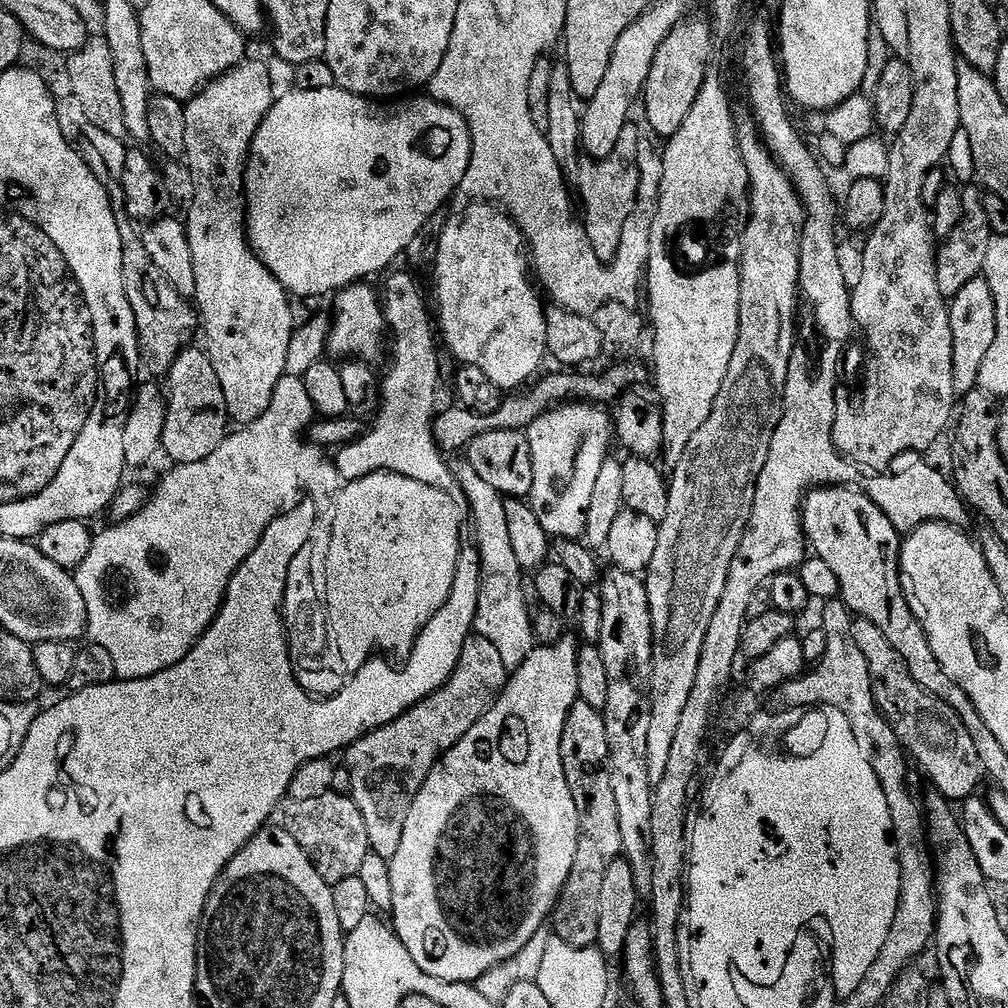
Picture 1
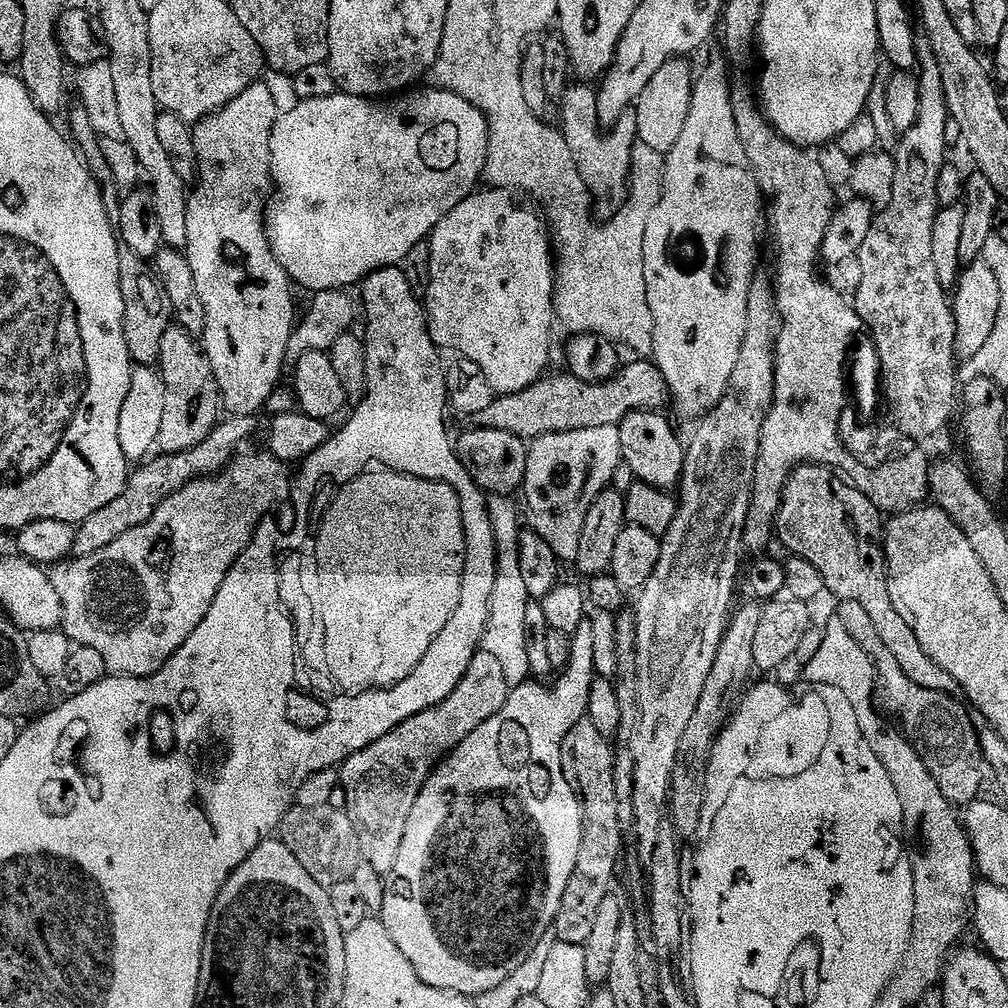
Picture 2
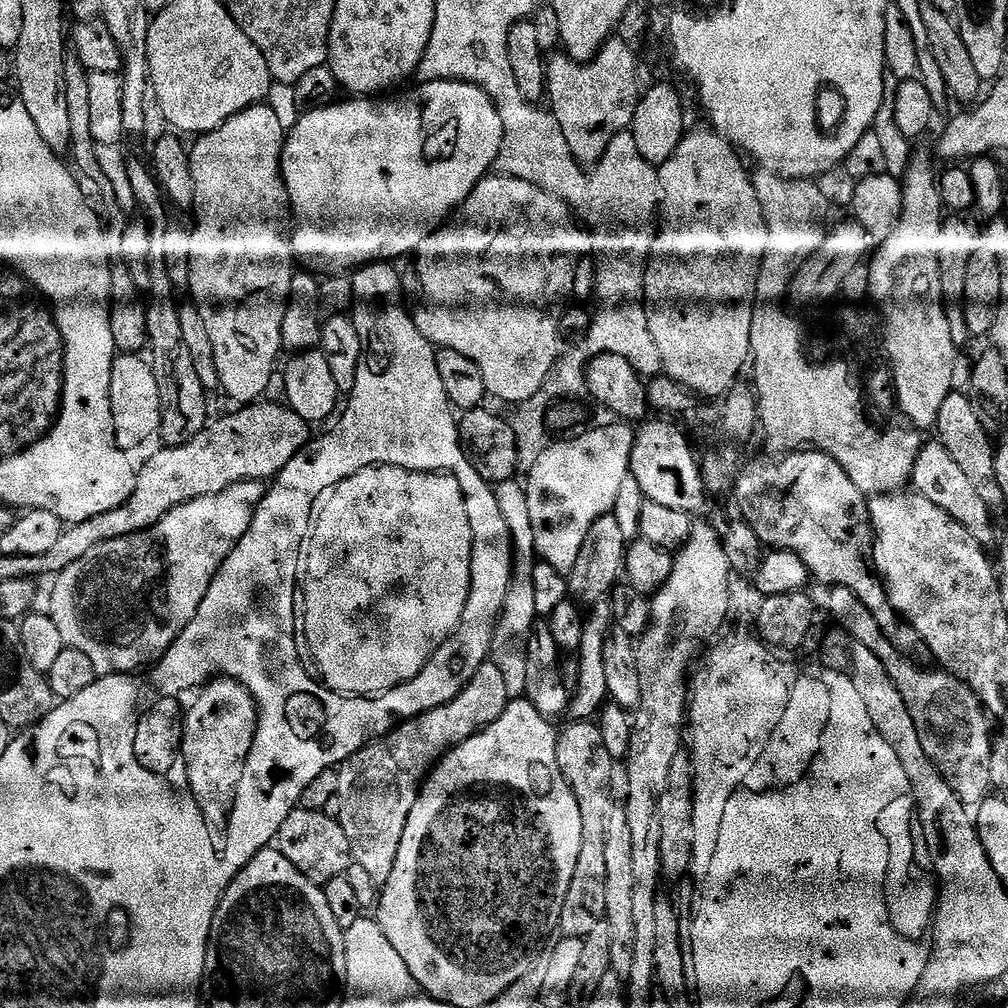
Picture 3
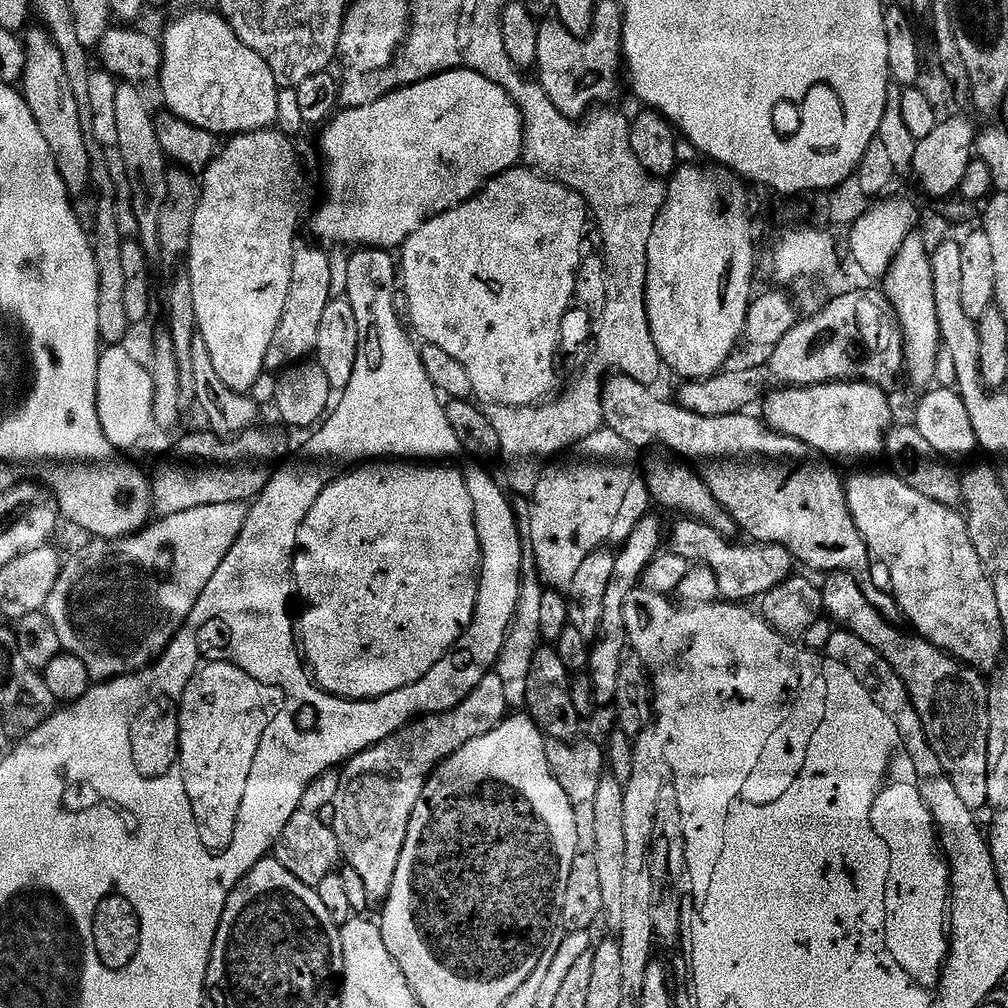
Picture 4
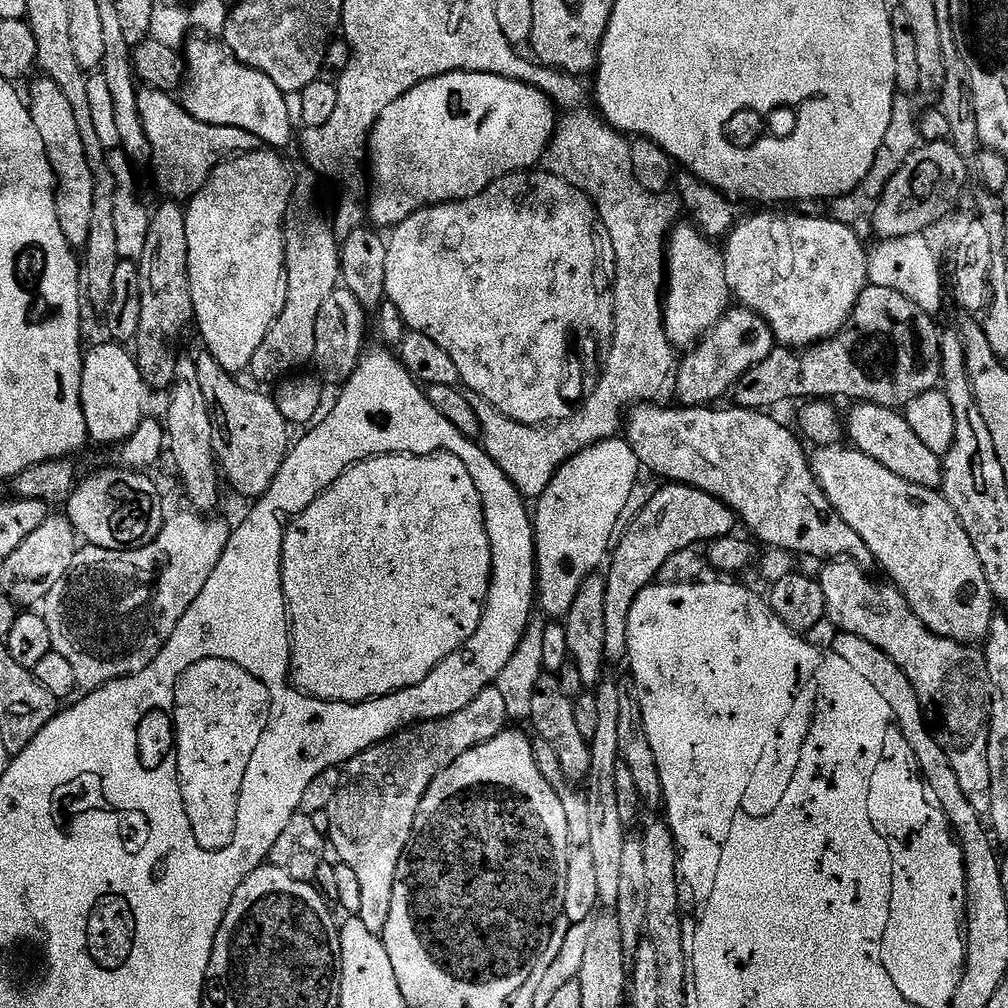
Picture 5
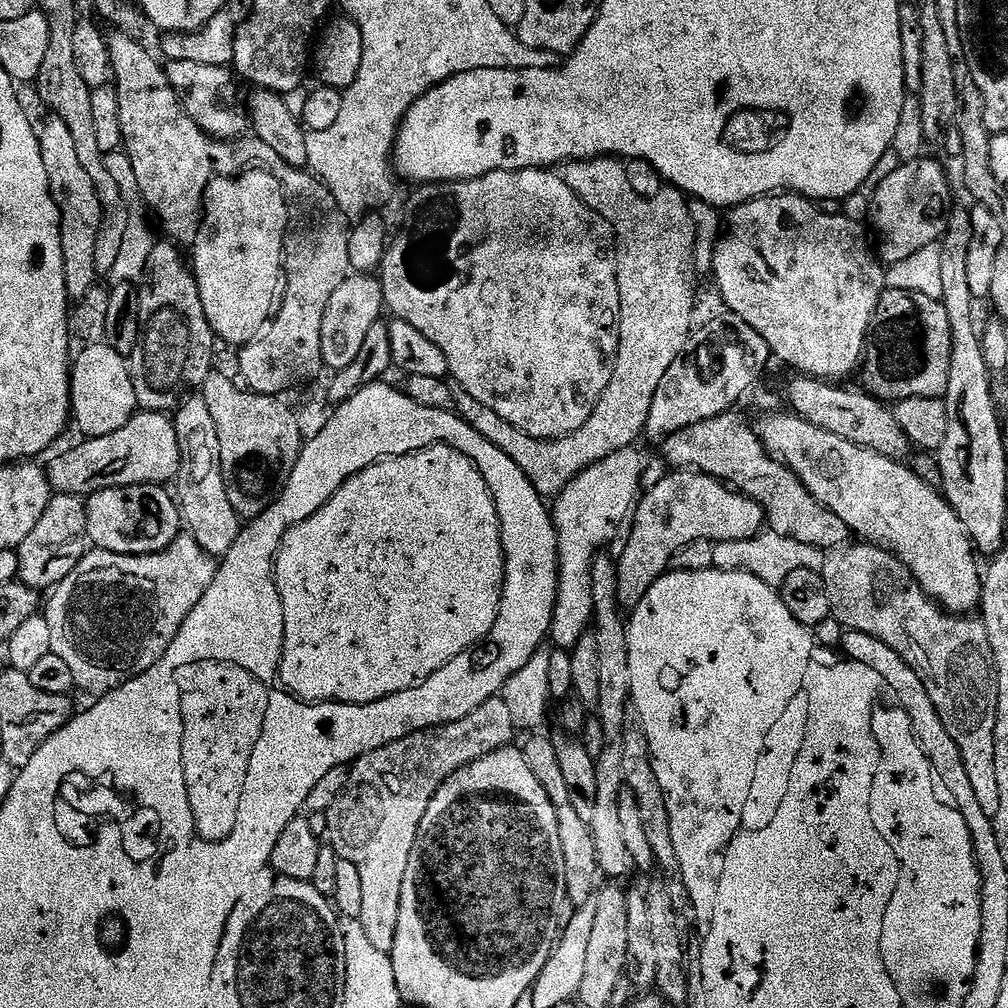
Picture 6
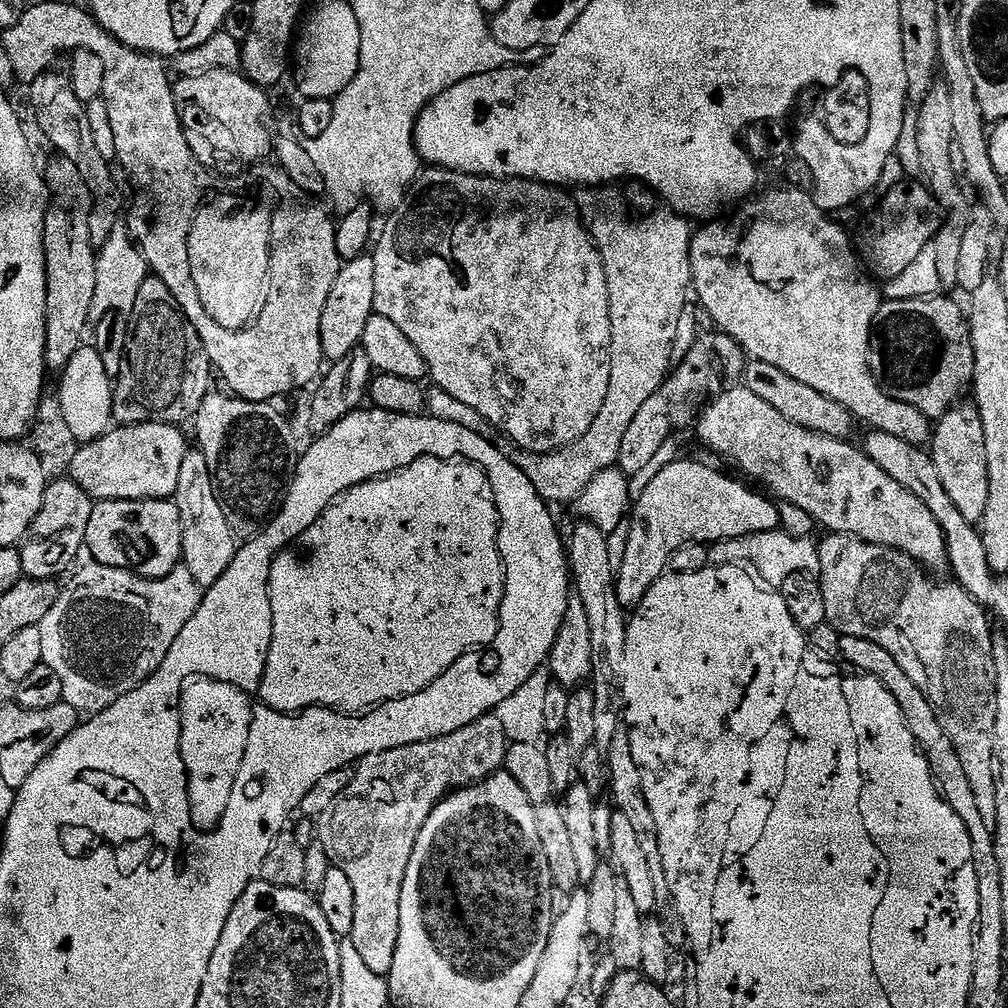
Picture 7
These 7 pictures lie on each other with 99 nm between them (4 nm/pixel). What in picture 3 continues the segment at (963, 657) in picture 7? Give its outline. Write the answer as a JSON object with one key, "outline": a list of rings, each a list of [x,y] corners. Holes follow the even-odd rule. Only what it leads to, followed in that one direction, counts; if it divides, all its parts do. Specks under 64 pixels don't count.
{"outline":[[[832,586],[827,592],[828,612],[836,619],[835,627],[857,639],[878,658],[910,712],[927,758],[930,758],[932,765],[944,775],[944,781],[950,786],[950,790],[954,790],[965,808],[979,808],[983,800],[989,799],[994,788],[990,778],[994,731],[992,732],[991,726],[988,725],[990,716],[978,694],[974,694],[974,690],[970,690],[966,682],[949,672],[931,672],[931,667],[921,666],[913,657],[903,656],[901,652],[894,650],[890,638],[882,634],[878,618],[874,618],[874,614],[866,610],[854,590]]]}

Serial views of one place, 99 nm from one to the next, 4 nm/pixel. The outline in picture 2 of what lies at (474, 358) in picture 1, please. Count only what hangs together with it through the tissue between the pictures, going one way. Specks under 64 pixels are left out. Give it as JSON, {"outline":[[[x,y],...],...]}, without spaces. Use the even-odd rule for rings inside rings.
{"outline":[[[489,187],[488,192],[483,192],[483,190],[477,190],[472,193],[471,196],[465,198],[461,204],[454,206],[454,210],[450,210],[450,214],[446,214],[442,218],[442,222],[438,222],[438,226],[432,231],[430,237],[430,282],[429,282],[429,292],[426,299],[426,315],[428,318],[428,332],[432,336],[432,340],[436,343],[437,348],[441,350],[447,350],[456,352],[457,357],[469,360],[470,362],[478,362],[478,367],[482,369],[482,374],[486,374],[486,382],[490,382],[493,393],[505,396],[506,394],[514,394],[518,390],[526,390],[533,384],[534,381],[541,379],[545,375],[546,369],[544,367],[548,364],[548,355],[552,352],[552,324],[554,328],[554,321],[556,320],[556,311],[554,310],[554,294],[556,293],[556,261],[554,259],[554,249],[552,246],[552,241],[550,239],[550,233],[548,231],[547,223],[539,211],[533,210],[531,212],[528,208],[523,208],[522,205],[516,204],[517,197],[513,195],[511,191],[501,190],[494,187]]]}

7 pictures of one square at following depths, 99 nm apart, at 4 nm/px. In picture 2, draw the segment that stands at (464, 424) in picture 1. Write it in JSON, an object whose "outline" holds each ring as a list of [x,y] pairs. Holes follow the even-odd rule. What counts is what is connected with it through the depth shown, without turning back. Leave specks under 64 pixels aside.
{"outline":[[[636,358],[633,364],[625,363],[614,378],[604,384],[582,382],[571,374],[545,375],[526,390],[514,394],[497,395],[474,418],[475,427],[506,430],[518,439],[531,442],[546,434],[562,434],[570,430],[594,430],[598,426],[619,426],[628,414],[635,411],[660,412],[670,397],[662,370],[651,359]]]}

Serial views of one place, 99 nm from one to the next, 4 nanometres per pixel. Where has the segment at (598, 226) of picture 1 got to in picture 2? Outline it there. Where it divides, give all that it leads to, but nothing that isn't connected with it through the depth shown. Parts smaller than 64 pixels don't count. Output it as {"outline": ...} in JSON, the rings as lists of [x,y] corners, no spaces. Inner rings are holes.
{"outline":[[[576,82],[567,87],[564,96],[558,101],[560,107],[559,131],[563,132],[566,138],[566,146],[570,146],[570,154],[574,154],[574,166],[578,166],[578,174],[583,174],[584,180],[592,187],[595,192],[596,200],[599,200],[599,211],[603,214],[613,212],[613,209],[620,205],[624,198],[624,178],[628,168],[628,159],[634,154],[634,146],[639,141],[638,118],[635,111],[628,111],[622,114],[622,118],[617,124],[611,125],[605,131],[598,118],[598,102],[596,101],[597,89],[584,82]]]}

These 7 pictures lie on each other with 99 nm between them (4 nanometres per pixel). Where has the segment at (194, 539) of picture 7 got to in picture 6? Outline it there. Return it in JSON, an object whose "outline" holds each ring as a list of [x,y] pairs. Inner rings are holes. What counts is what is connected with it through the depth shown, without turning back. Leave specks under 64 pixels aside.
{"outline":[[[192,394],[192,396],[187,400],[187,398],[181,399],[179,401],[178,407],[174,412],[174,423],[176,425],[176,438],[178,440],[178,446],[180,447],[180,465],[176,471],[176,479],[174,481],[174,487],[176,487],[176,492],[174,491],[174,499],[180,510],[180,519],[182,521],[183,527],[186,529],[187,535],[192,536],[196,540],[196,544],[201,547],[203,552],[208,552],[213,556],[213,558],[223,558],[226,553],[230,550],[230,546],[234,546],[234,542],[240,536],[240,529],[242,527],[242,521],[240,515],[234,510],[234,506],[230,506],[230,498],[226,498],[226,486],[222,482],[222,474],[220,473],[220,462],[218,459],[218,452],[216,449],[216,431],[214,430],[214,420],[210,418],[210,410],[206,410],[206,404],[204,402],[203,395]]]}

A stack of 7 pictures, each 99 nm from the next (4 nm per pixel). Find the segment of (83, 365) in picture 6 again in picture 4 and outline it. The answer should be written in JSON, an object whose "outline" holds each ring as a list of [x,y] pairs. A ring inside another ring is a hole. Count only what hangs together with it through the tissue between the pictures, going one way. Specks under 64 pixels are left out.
{"outline":[[[108,346],[101,351],[98,362],[98,422],[102,422],[102,434],[113,449],[132,448],[140,444],[154,428],[154,382],[152,373],[127,352],[124,346]]]}

